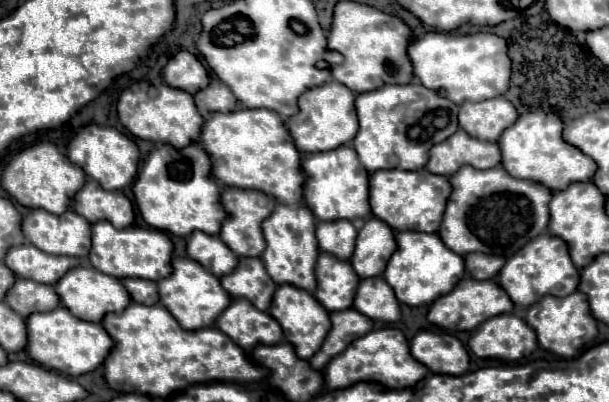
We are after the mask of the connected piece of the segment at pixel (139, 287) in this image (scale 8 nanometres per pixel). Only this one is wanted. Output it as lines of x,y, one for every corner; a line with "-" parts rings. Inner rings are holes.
122,279
122,283
128,289
128,293
130,293
134,303
156,305
160,301
158,285
154,281
146,281
146,279

